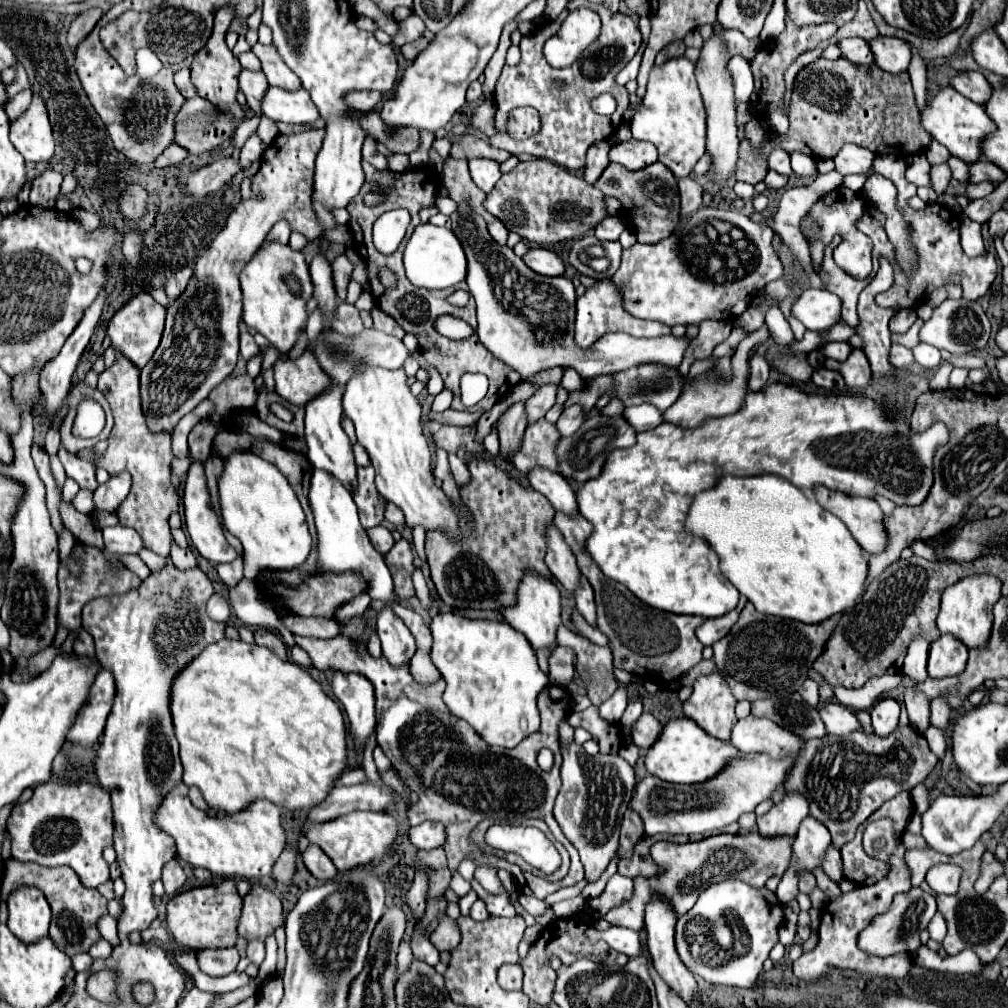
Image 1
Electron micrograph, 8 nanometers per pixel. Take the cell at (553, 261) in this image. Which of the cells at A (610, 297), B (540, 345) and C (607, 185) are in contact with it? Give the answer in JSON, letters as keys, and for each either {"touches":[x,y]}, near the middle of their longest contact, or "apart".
{"A":"apart","B":{"touches":[536,271]},"C":"apart"}

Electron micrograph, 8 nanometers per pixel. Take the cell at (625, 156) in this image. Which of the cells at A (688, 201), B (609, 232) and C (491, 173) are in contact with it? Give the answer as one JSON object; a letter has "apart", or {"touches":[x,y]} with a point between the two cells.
{"A":"apart","B":"apart","C":"apart"}

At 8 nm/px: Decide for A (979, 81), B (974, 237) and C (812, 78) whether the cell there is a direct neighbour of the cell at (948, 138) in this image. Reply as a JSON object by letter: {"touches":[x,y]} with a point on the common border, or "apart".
{"A":{"touches":[965,95]},"B":"apart","C":{"touches":[922,126]}}

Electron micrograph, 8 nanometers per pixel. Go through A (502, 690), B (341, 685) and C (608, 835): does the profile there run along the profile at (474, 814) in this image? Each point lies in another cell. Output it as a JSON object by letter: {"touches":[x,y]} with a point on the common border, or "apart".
{"A":{"touches":[478,734]},"B":{"touches":[372,687]},"C":{"touches":[558,822]}}

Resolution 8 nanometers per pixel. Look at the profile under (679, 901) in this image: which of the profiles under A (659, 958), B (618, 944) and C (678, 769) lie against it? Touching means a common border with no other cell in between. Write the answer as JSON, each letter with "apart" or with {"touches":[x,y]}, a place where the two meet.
{"A":{"touches":[650,902]},"B":{"touches":[626,927]},"C":"apart"}

